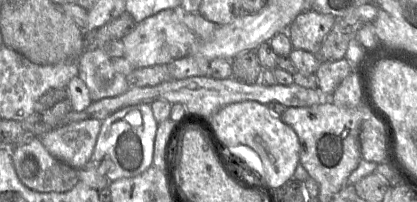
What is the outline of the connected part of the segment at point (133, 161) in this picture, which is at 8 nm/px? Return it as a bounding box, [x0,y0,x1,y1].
[91,103,158,182]

